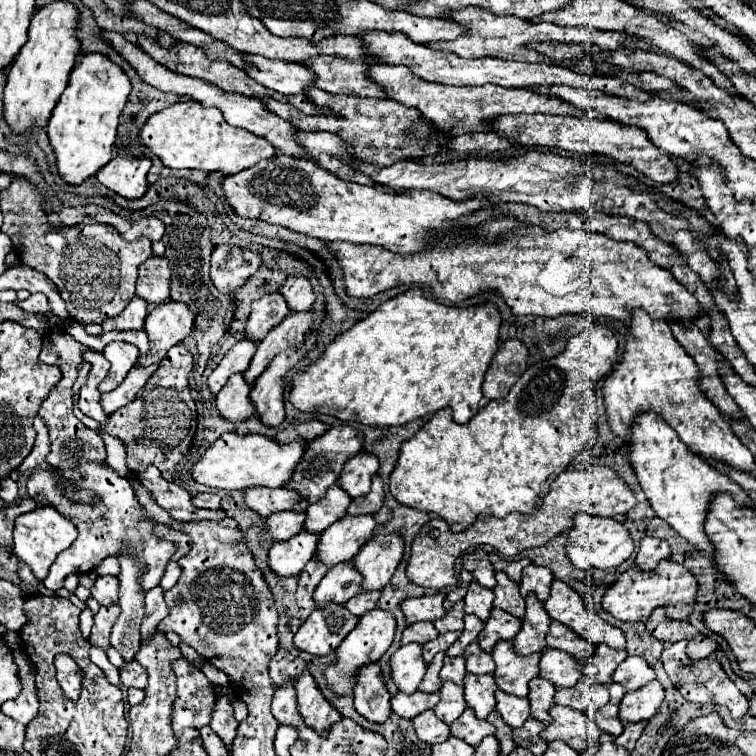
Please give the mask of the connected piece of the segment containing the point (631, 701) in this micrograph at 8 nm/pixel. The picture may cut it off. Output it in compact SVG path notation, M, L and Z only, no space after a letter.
M650 681L648 685L626 693L620 703L622 723L654 717L656 711L660 709L662 701L664 701L664 689L658 681Z

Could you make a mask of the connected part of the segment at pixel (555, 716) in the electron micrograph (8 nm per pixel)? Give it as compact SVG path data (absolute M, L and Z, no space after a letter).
M554 705L550 709L550 717L552 717L552 723L546 725L546 729L542 731L542 739L546 739L548 743L554 739L562 739L578 753L584 753L590 749L590 741L594 739L594 735L590 733L592 719L588 715L572 707Z

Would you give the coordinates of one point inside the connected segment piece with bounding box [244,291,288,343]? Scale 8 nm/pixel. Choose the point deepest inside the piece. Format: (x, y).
(267, 311)

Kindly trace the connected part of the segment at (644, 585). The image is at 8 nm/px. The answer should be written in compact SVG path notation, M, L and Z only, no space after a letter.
M664 559L652 571L642 571L638 565L632 565L628 571L624 571L604 593L602 607L620 621L646 621L660 605L668 607L666 615L670 619L688 619L696 607L696 591L698 581L694 579L694 573L672 559Z

